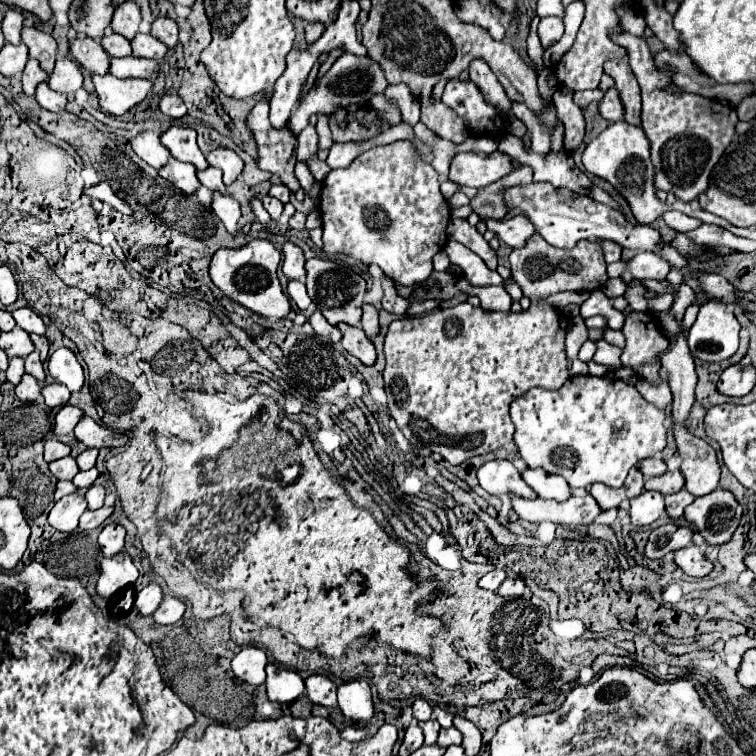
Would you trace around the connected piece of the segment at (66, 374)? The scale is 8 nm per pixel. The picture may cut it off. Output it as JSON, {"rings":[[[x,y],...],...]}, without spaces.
{"rings":[[[59,348],[59,350],[55,350],[51,354],[51,358],[49,358],[49,374],[57,382],[65,384],[71,392],[81,390],[83,380],[85,380],[83,378],[83,368],[81,368],[81,364],[77,362],[75,354],[69,348]]]}

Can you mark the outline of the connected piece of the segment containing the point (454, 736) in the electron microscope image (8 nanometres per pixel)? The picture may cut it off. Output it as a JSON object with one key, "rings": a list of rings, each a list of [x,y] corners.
{"rings":[[[449,728],[449,730],[441,730],[439,732],[439,738],[437,738],[437,744],[447,748],[447,746],[453,746],[453,744],[461,744],[461,732],[457,728]]]}

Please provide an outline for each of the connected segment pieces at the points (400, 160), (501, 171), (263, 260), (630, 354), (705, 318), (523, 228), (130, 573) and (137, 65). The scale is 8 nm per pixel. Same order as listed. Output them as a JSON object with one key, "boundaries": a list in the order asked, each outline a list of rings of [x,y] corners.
{"boundaries":[[[[409,140],[375,146],[357,156],[351,166],[331,170],[321,188],[319,212],[323,220],[323,252],[343,254],[365,266],[377,264],[389,278],[403,286],[415,286],[429,280],[433,270],[433,256],[447,244],[447,224],[451,208],[439,190],[439,174],[425,162]]],[[[461,152],[455,154],[451,162],[449,180],[461,184],[461,186],[473,186],[473,188],[485,188],[513,170],[517,170],[519,164],[505,152],[491,152],[491,154],[473,154],[473,152]]],[[[251,240],[241,248],[219,248],[211,258],[209,276],[227,298],[241,302],[255,314],[279,320],[291,310],[289,298],[283,294],[277,278],[279,260],[281,254],[269,240]]],[[[623,310],[623,336],[625,348],[621,354],[621,364],[631,368],[637,376],[651,384],[661,384],[659,374],[659,354],[667,348],[667,338],[663,336],[655,314]]],[[[707,300],[699,308],[695,324],[689,328],[689,350],[705,362],[721,362],[731,358],[739,346],[741,324],[733,310],[717,300]]],[[[513,216],[509,220],[486,219],[485,223],[488,230],[495,232],[511,248],[523,248],[535,232],[533,224],[529,224],[525,216]]],[[[121,552],[113,558],[101,560],[101,576],[97,582],[97,594],[101,598],[113,596],[117,590],[131,586],[139,578],[139,570],[133,566],[127,552]]],[[[125,56],[125,58],[111,58],[109,74],[117,78],[147,78],[153,80],[157,76],[157,62],[147,60],[147,58],[135,58],[135,56]]]]}

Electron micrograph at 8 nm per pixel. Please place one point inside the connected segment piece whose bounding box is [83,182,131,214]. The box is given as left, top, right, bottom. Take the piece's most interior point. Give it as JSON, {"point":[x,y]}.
{"point":[101,191]}

